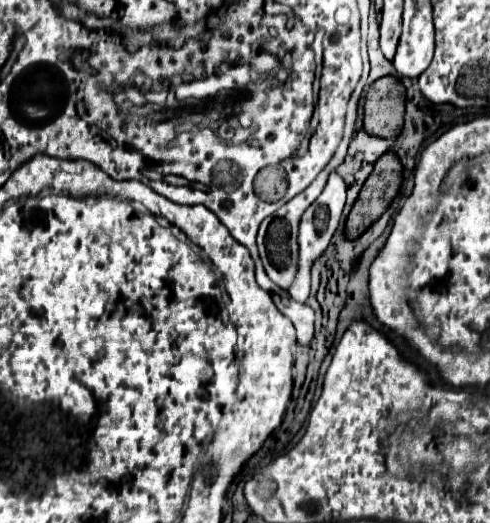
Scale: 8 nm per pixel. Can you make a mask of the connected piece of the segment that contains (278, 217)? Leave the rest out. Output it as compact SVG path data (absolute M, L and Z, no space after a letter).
M345 133L345 135L343 135L343 141L341 141L341 145L339 145L339 149L337 149L337 153L335 153L333 159L327 163L327 167L319 173L319 177L317 177L305 191L301 191L301 193L295 195L291 201L287 201L283 207L279 207L279 209L271 215L271 221L269 221L269 223L261 223L261 227L259 227L259 233L257 233L257 247L259 247L259 255L261 255L261 261L263 261L263 267L265 267L267 275L269 275L269 279L271 279L273 283L277 283L277 285L279 285L281 289L285 289L285 291L287 291L287 289L291 287L291 283L295 281L297 269L299 269L299 247L297 247L297 227L299 227L299 219L301 219L303 211L305 211L305 209L319 197L319 193L323 191L329 173L335 171L335 169L341 165L341 161L345 159L349 141L351 141L351 137L349 137L349 133Z

